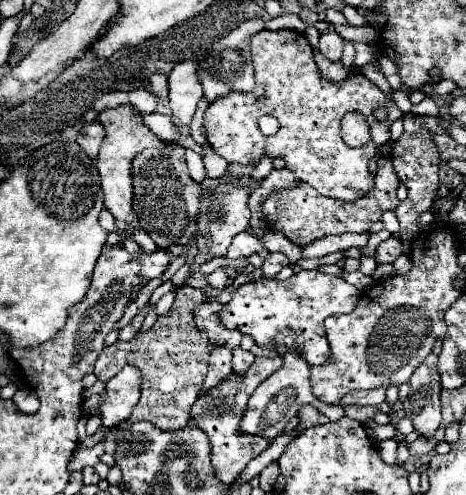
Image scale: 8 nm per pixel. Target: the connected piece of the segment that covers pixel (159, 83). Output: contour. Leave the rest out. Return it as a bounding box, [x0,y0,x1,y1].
[149,75,167,99]

